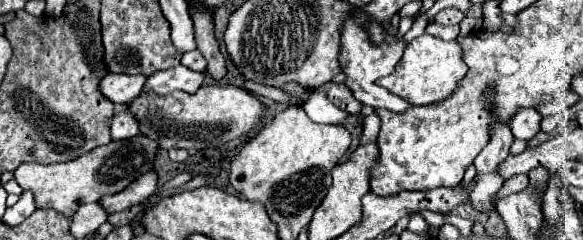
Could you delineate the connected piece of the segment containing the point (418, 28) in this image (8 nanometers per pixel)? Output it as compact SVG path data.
M419 16L419 18L413 22L413 28L405 34L405 38L403 38L403 40L409 44L413 38L421 36L421 34L425 32L425 26L427 26L427 24L429 24L429 18L427 18L427 16Z

